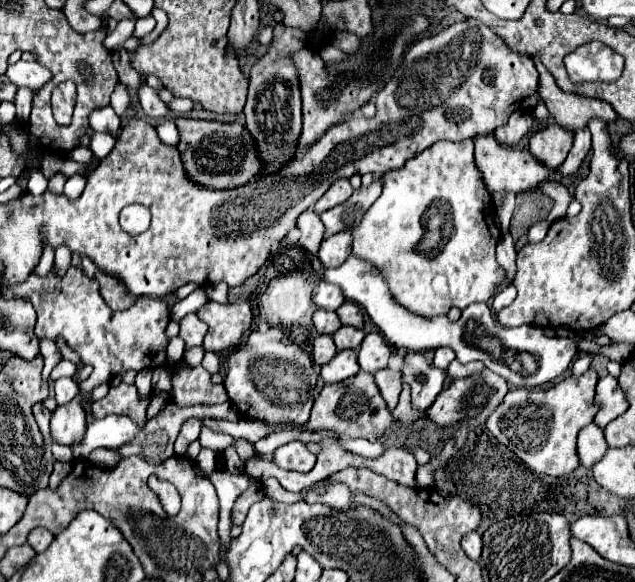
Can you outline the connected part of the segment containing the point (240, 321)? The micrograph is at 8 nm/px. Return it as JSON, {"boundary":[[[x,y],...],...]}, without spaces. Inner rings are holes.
{"boundary":[[[209,301],[197,315],[209,325],[209,338],[204,338],[203,347],[215,353],[235,347],[251,325],[251,305],[247,301],[227,305]]]}

